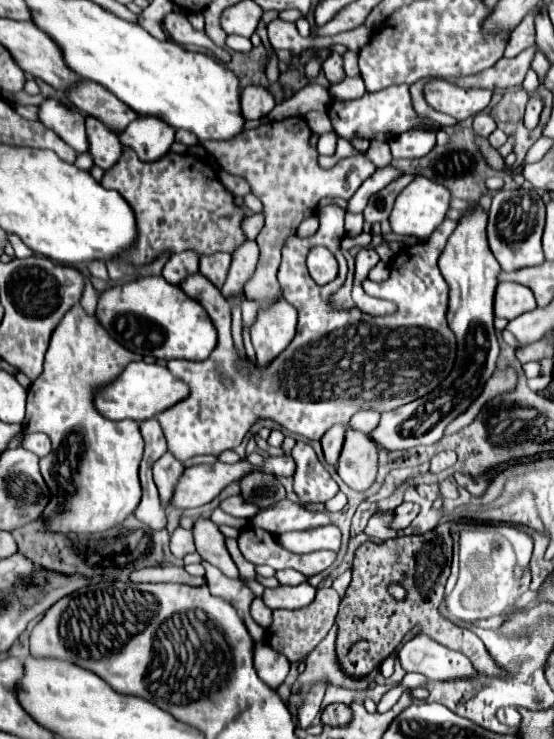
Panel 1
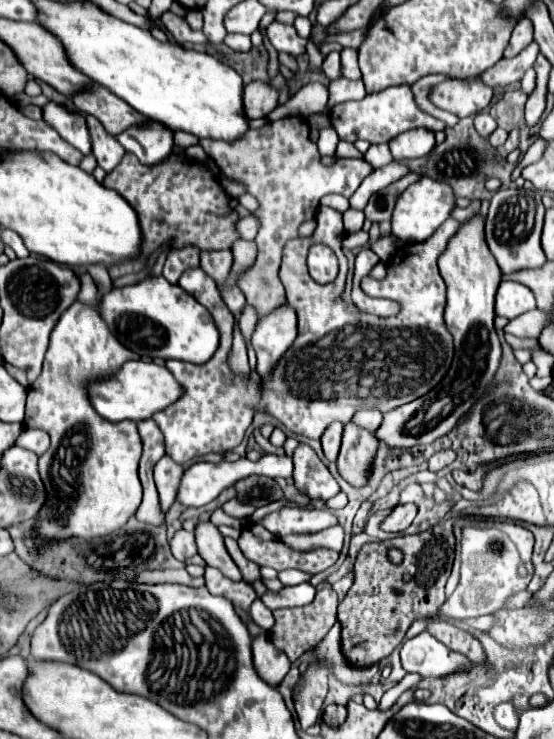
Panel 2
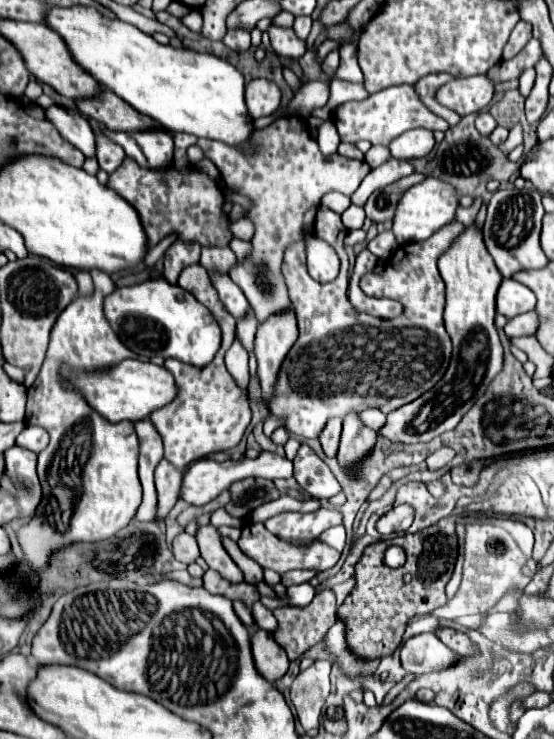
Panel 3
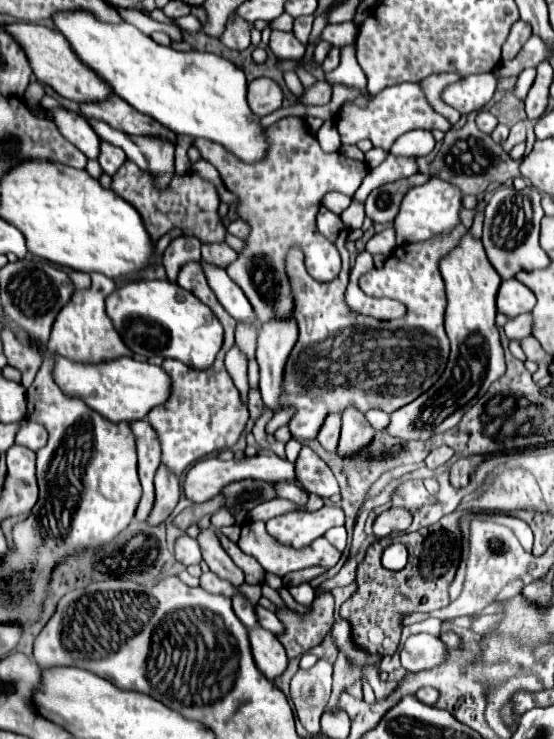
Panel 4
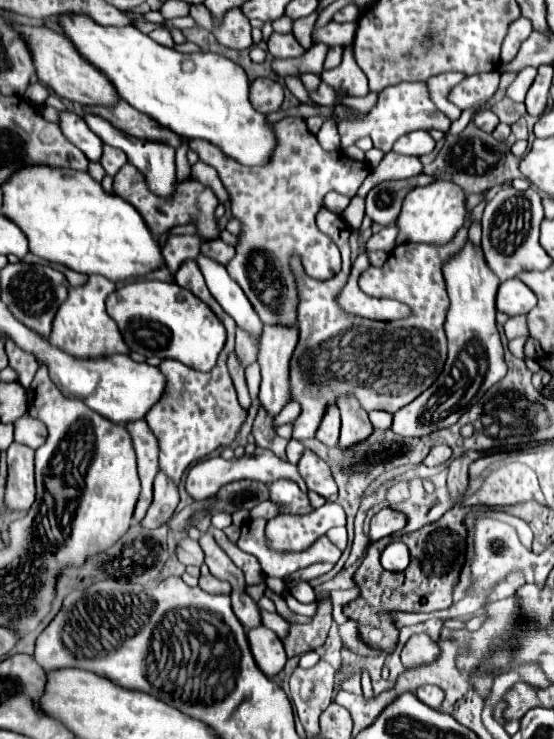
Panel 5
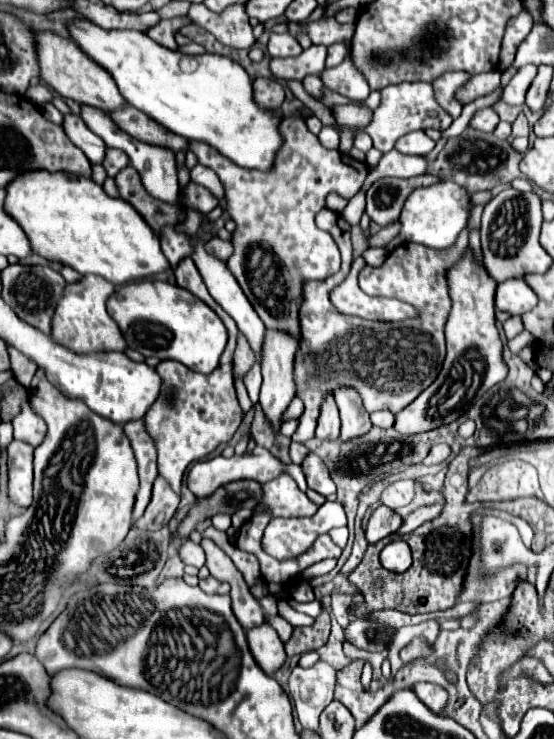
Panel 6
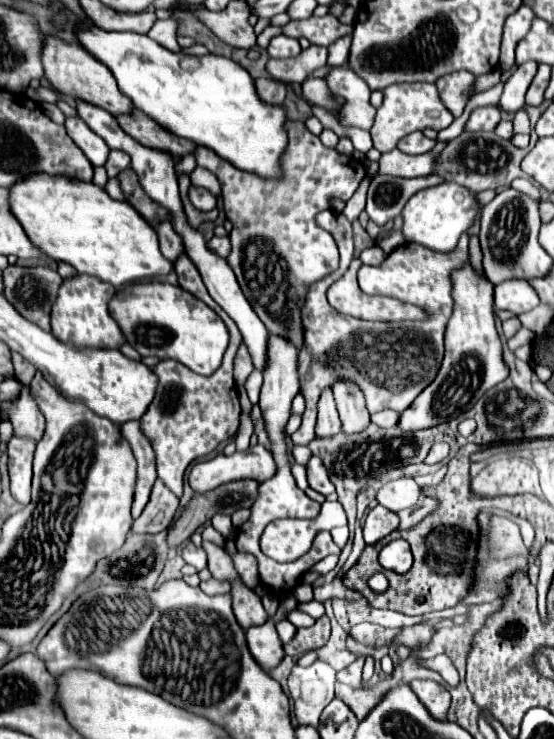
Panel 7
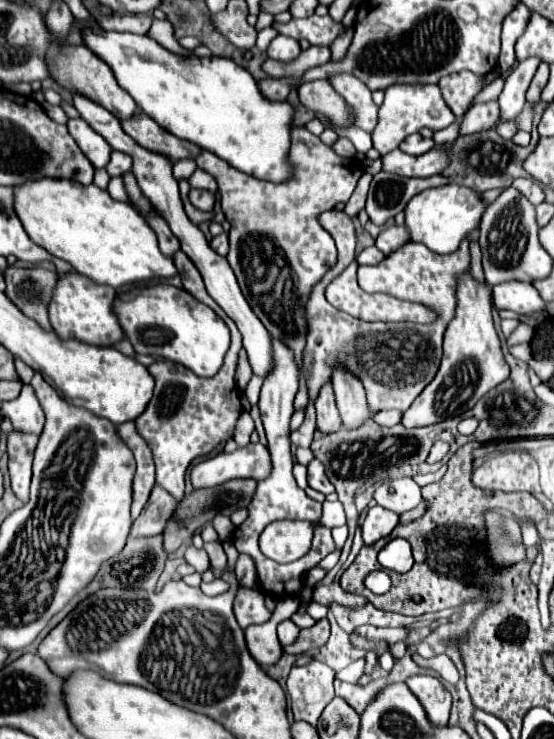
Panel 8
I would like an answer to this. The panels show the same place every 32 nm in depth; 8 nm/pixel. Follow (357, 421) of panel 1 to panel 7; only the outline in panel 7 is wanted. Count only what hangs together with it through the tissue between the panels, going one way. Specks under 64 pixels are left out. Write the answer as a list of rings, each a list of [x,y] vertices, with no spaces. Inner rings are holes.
[[[382,410],[382,412],[376,412],[372,414],[372,422],[382,426],[382,428],[388,428],[388,426],[396,426],[398,424],[398,412],[392,412],[392,410]]]

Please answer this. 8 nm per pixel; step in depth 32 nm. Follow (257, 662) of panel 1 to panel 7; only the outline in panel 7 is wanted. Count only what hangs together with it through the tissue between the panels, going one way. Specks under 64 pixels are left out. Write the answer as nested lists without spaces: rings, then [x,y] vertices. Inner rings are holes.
[[[288,597],[281,601],[277,612],[270,617],[262,626],[252,626],[246,630],[246,642],[248,648],[254,656],[254,660],[268,672],[270,668],[278,666],[280,660],[284,658],[282,642],[278,638],[275,624],[286,619],[287,614],[296,609],[298,601],[293,597]]]

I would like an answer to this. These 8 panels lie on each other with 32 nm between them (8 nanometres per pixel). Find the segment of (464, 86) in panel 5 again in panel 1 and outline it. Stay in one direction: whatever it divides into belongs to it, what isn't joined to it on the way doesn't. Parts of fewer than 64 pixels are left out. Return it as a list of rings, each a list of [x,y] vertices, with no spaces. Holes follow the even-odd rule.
[[[446,80],[428,84],[424,94],[426,102],[432,108],[450,114],[456,120],[464,120],[478,114],[490,104],[492,98],[492,92],[488,92],[486,88],[460,88]]]

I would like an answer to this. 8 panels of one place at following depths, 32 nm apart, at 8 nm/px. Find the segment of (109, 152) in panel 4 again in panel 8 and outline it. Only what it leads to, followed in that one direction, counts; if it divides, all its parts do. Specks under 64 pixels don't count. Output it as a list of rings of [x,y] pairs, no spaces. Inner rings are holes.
[[[112,152],[110,164],[108,164],[108,174],[110,176],[124,176],[130,170],[132,170],[132,158],[124,152]]]

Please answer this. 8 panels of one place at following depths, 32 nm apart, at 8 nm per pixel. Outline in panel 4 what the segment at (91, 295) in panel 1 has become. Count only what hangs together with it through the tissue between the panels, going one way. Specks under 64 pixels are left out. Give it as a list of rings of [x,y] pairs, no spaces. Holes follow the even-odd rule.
[[[71,271],[69,273],[69,277],[72,280],[73,284],[75,285],[76,289],[86,289],[90,287],[91,278],[90,274],[79,272],[79,271]]]

